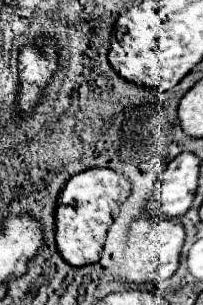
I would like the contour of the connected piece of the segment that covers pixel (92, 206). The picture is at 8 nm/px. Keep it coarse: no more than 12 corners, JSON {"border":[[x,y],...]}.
{"border":[[87,169],[61,189],[59,255],[99,261],[109,223],[129,195],[111,169]]}

